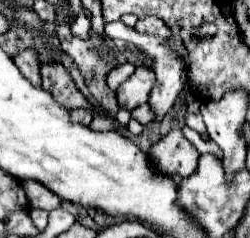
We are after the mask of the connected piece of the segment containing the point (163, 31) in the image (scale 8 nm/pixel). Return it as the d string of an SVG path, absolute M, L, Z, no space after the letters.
M149 16L149 18L143 18L143 22L139 20L137 24L135 24L135 30L139 32L139 34L147 34L147 36L169 36L169 30L167 30L167 26L165 26L165 22L161 22L159 18L155 18L155 16Z

